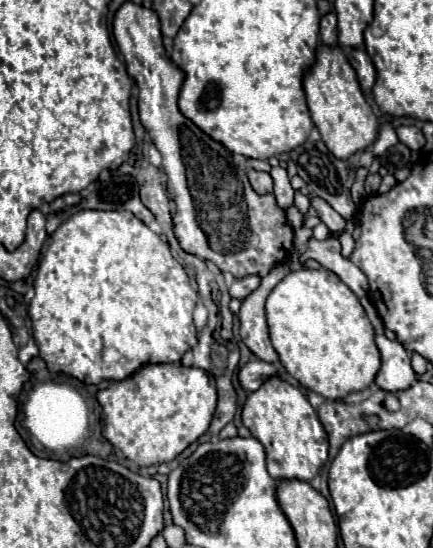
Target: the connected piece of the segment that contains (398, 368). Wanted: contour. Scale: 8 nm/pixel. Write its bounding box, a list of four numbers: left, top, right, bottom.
[375,335,417,391]

